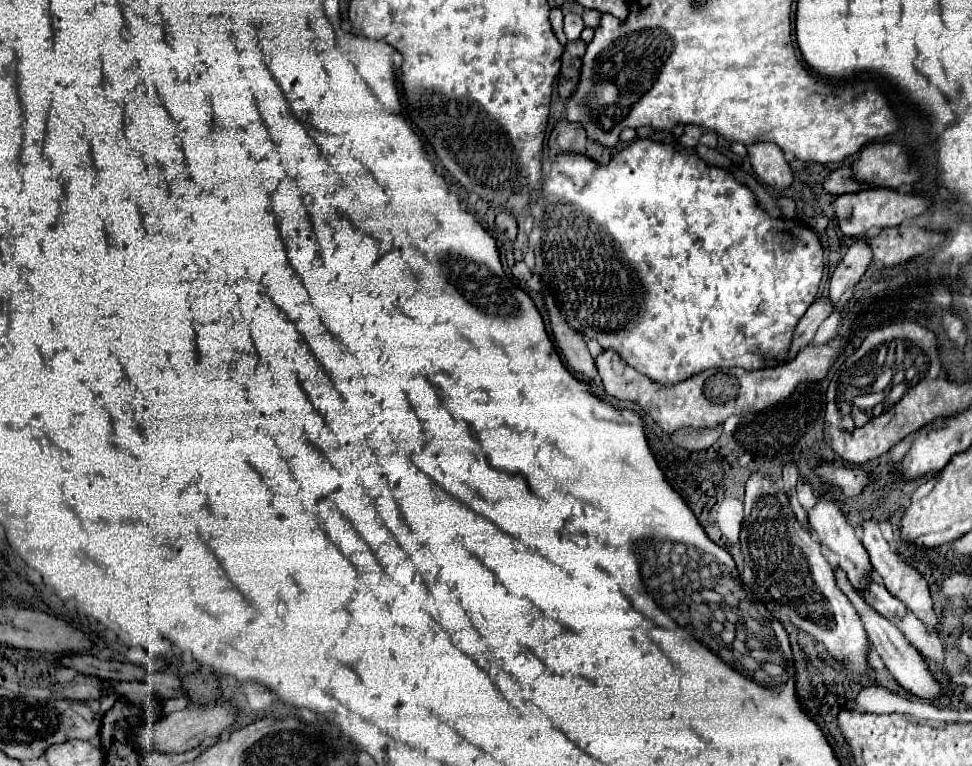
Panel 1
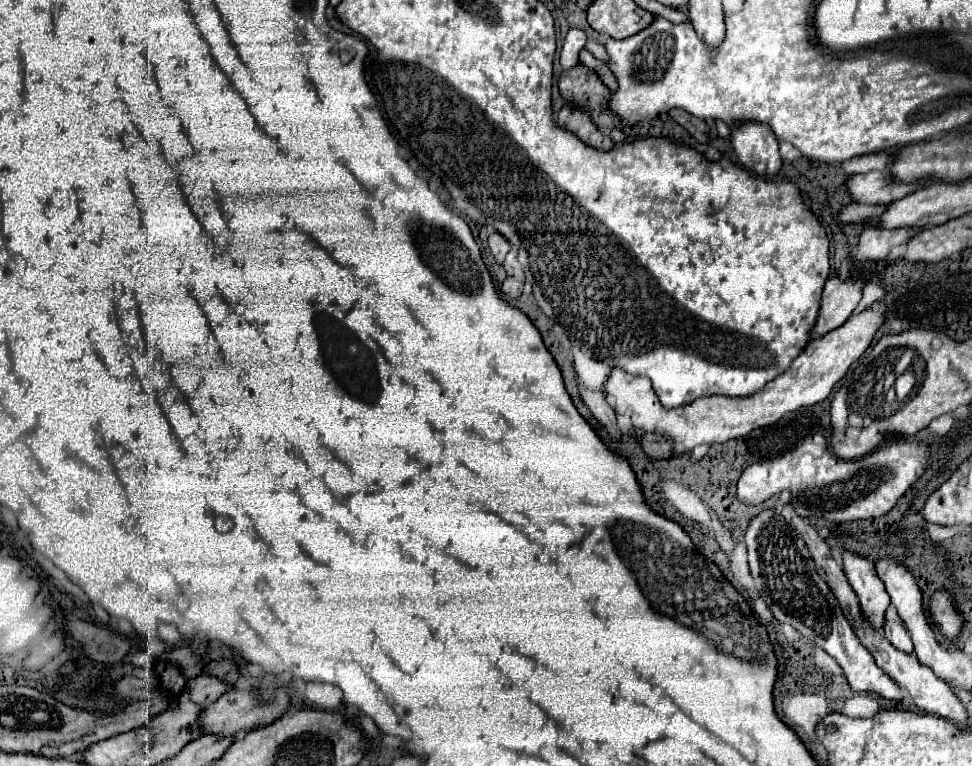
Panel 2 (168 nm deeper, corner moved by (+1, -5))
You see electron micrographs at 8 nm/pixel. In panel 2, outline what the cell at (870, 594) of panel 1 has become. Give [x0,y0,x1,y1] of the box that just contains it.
[882,619,914,653]

